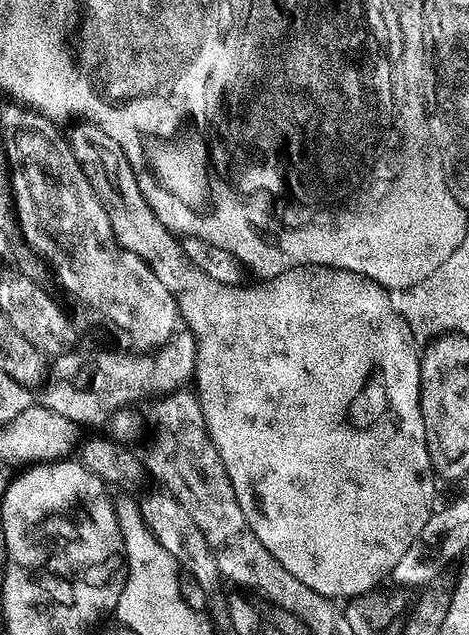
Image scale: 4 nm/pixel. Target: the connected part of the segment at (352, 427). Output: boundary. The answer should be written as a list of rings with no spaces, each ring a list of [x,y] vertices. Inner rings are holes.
[[[90,134],[76,135],[73,161],[106,210],[110,230],[114,233],[118,245],[140,256],[140,260],[148,264],[148,268],[152,268],[156,280],[160,280],[160,284],[164,284],[164,288],[168,288],[168,292],[174,294],[179,319],[190,329],[190,334],[194,337],[192,386],[196,391],[198,406],[202,409],[202,420],[206,425],[210,442],[214,445],[224,466],[224,472],[234,489],[234,495],[240,504],[240,512],[244,514],[244,520],[252,528],[256,540],[260,540],[260,544],[269,554],[292,576],[296,576],[300,584],[306,584],[312,592],[318,592],[320,596],[331,600],[349,600],[357,598],[362,593],[373,591],[377,587],[374,585],[381,578],[389,579],[392,568],[396,568],[396,560],[400,560],[400,556],[408,552],[412,540],[420,536],[420,528],[424,528],[432,513],[430,501],[434,498],[434,482],[436,483],[436,475],[430,465],[424,440],[422,417],[419,414],[420,350],[412,341],[411,333],[395,310],[391,295],[383,286],[378,286],[359,274],[332,269],[330,266],[300,266],[283,274],[277,274],[275,278],[255,281],[253,283],[255,286],[242,284],[226,286],[215,275],[213,278],[202,270],[196,270],[180,256],[170,240],[171,235],[154,215],[153,208],[146,203],[146,198],[135,184],[133,177],[124,169],[123,159],[115,147],[105,141],[102,142],[97,142]]]

